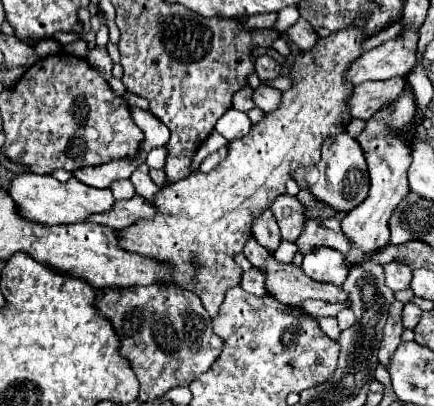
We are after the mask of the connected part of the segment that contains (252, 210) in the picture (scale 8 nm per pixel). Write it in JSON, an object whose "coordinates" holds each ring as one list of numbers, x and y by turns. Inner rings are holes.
{"coordinates":[[346,27,336,33,330,33,328,37,322,37,316,41,316,45,308,51,300,51,296,59,292,61,288,77,292,79,292,87,288,91,282,91,280,107,272,113,266,113,264,119,250,127,250,133,234,139,228,143,228,157,220,161,216,169,210,173,192,173,176,183,168,183,162,187,148,203,156,207,154,219,138,219,138,223,118,231,120,247,128,253,136,253,142,257,156,259,172,269,172,283,194,291,202,305,206,307,210,317,218,315,218,309,224,301,224,295,230,287,240,283,242,269,234,263,232,255,242,253,246,241,252,235,252,221,258,217,264,209,268,209,276,197,286,193,286,181,290,179,290,171,300,165,314,165,320,159,320,147,326,137,334,137,342,131,346,131,344,119,346,113,350,113,348,99,354,89,344,77,350,65,362,57,362,41,366,39,366,33,358,31,356,27],[194,263,200,267,196,269]]}

